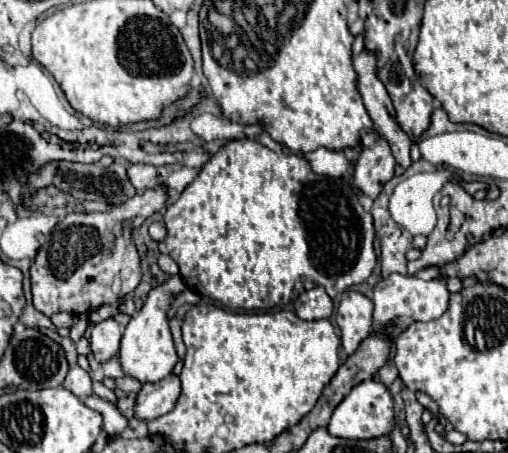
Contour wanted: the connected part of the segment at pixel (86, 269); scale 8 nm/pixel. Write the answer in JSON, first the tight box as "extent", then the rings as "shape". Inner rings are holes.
{"extent":[31,189,167,317],"shape":[[[149,189],[105,213],[67,213],[43,239],[31,265],[33,307],[51,317],[53,313],[87,315],[105,303],[119,303],[141,283],[141,257],[131,233],[153,213],[165,211],[167,189]]]}

